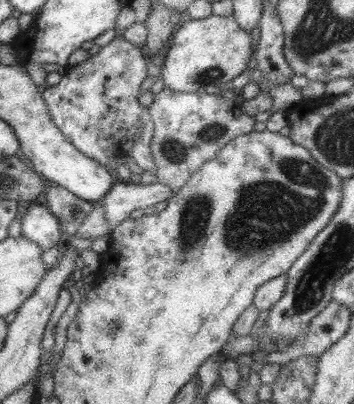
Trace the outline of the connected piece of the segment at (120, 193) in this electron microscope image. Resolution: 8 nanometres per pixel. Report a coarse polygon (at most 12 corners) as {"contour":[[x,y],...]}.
{"contour":[[115,182],[99,204],[112,229],[132,211],[167,201],[170,187]]}

